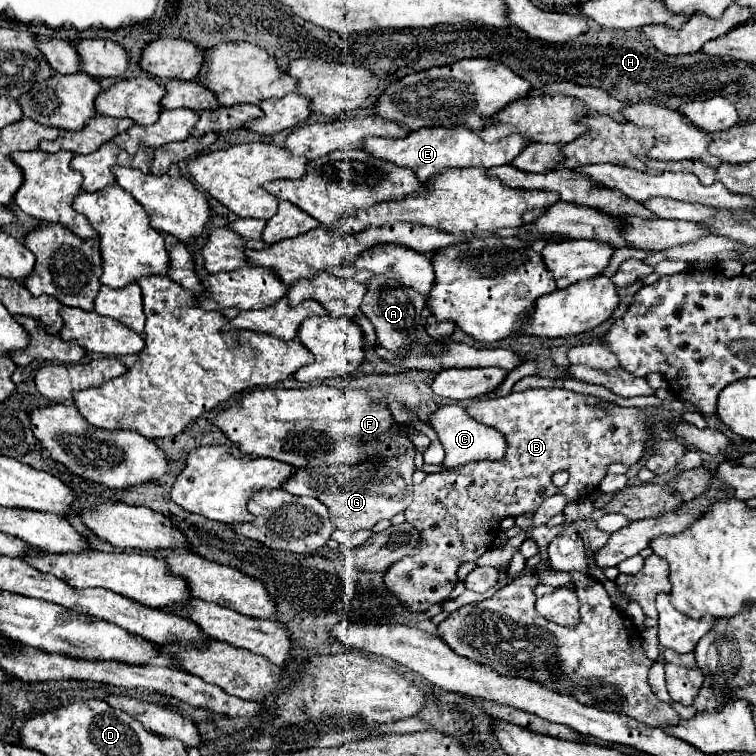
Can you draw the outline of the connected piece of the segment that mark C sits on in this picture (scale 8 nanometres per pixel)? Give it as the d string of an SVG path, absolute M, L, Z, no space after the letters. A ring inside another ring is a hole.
M444 405L440 407L432 417L430 417L430 423L432 427L436 429L438 433L438 439L440 443L444 445L444 451L446 451L446 457L444 457L444 465L446 467L460 467L464 463L470 463L470 461L482 461L482 459L488 459L488 461L500 461L504 459L506 455L506 449L508 449L508 443L504 439L504 435L490 427L490 425L484 425L476 419L472 419L468 415L468 411L460 405Z

